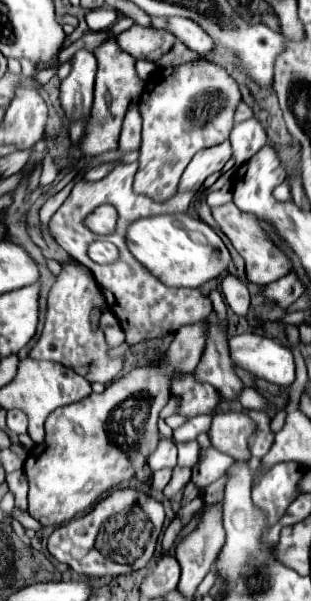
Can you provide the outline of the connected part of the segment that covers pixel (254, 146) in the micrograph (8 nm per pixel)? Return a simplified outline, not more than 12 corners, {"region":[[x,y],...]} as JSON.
{"region":[[247,119],[231,129],[237,165],[249,161],[267,143],[259,121]]}

